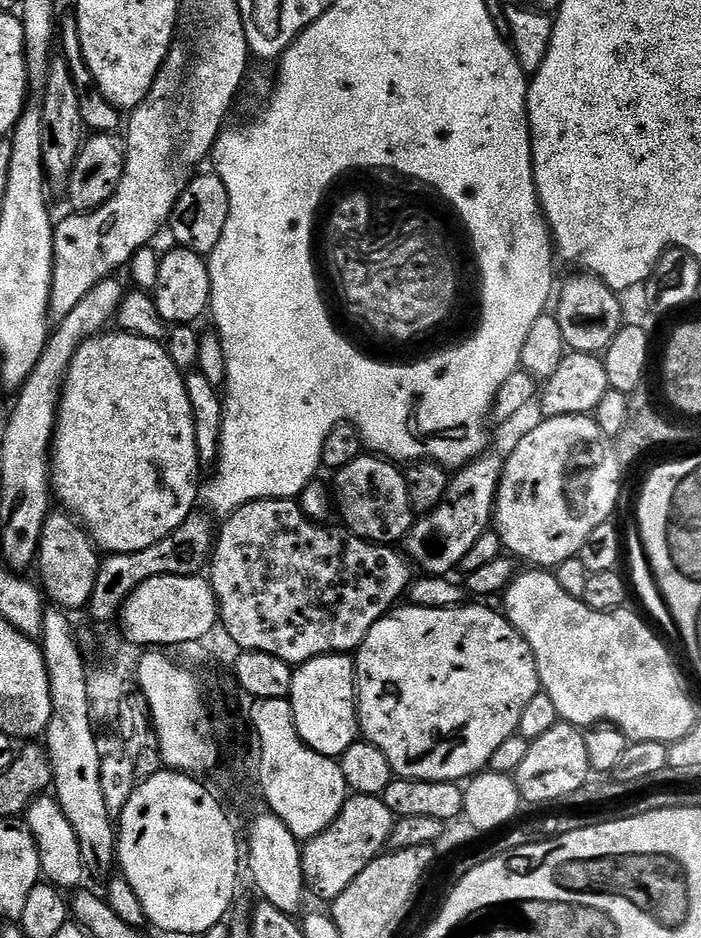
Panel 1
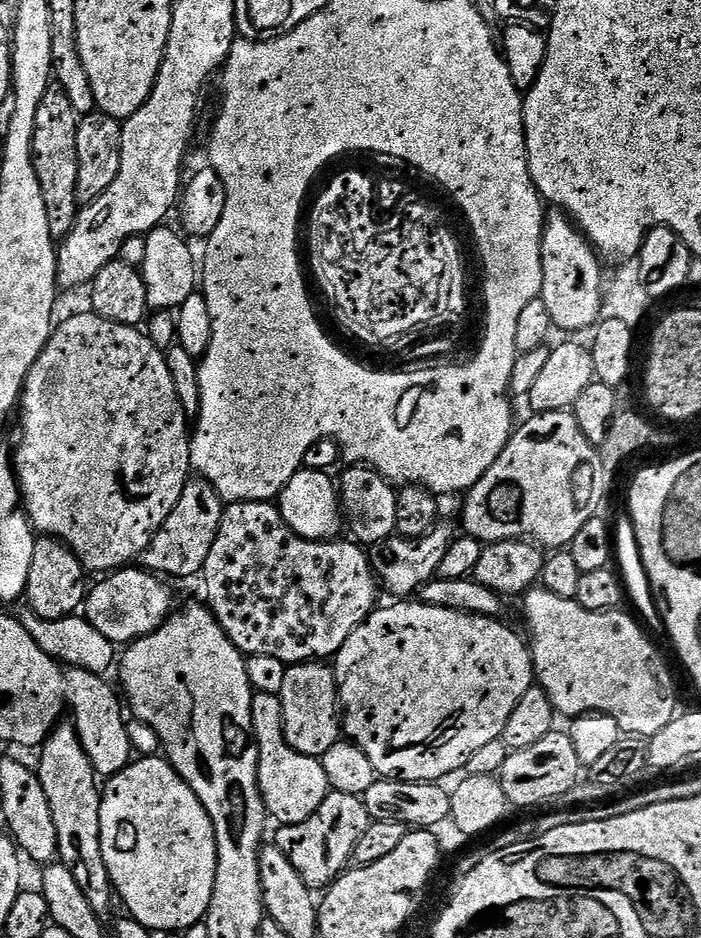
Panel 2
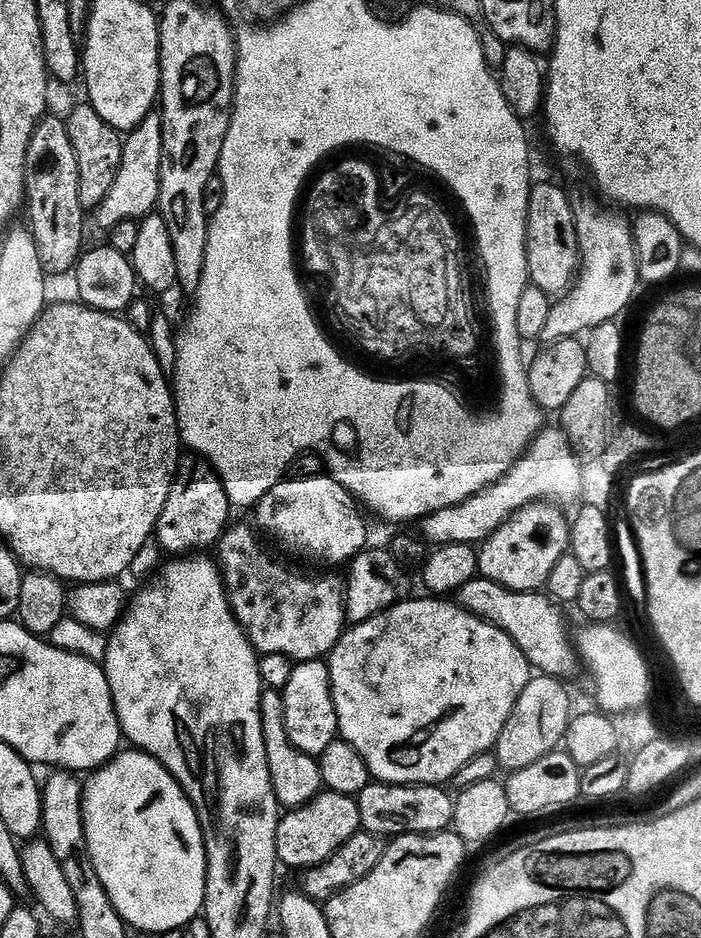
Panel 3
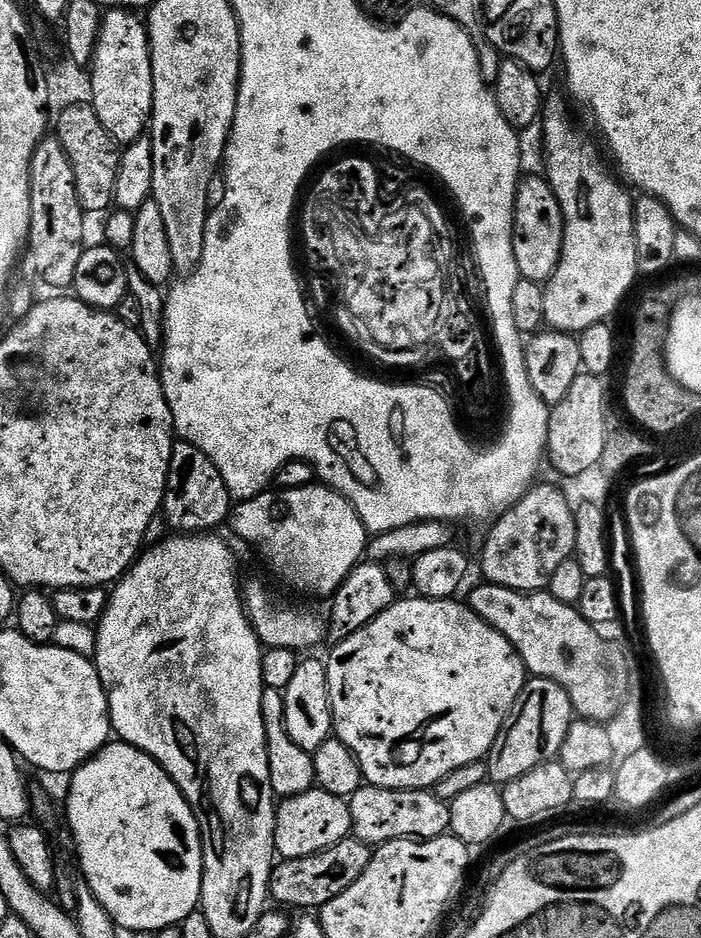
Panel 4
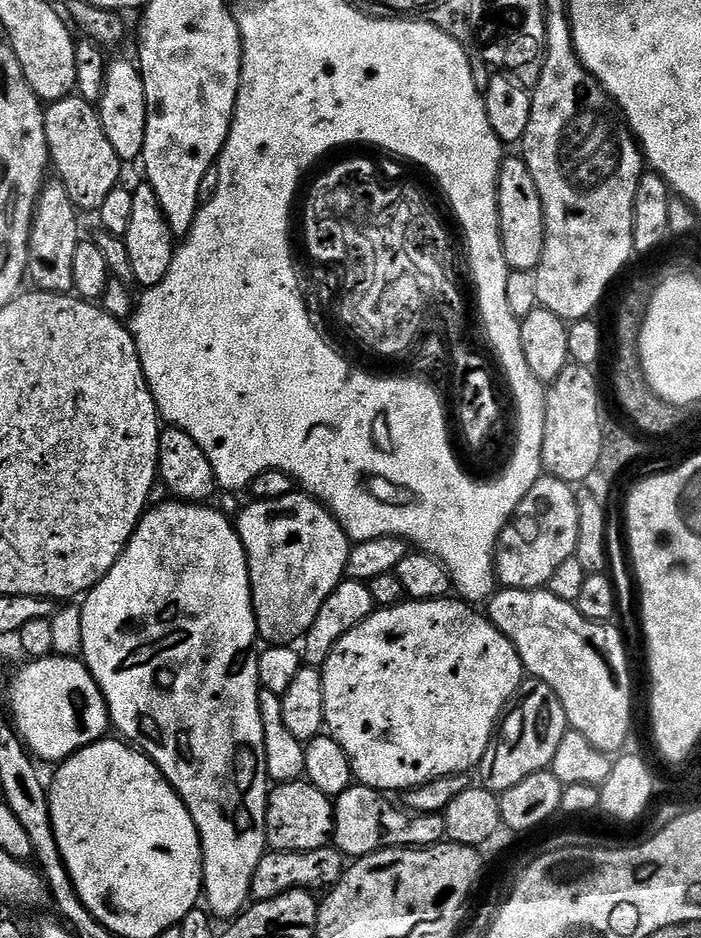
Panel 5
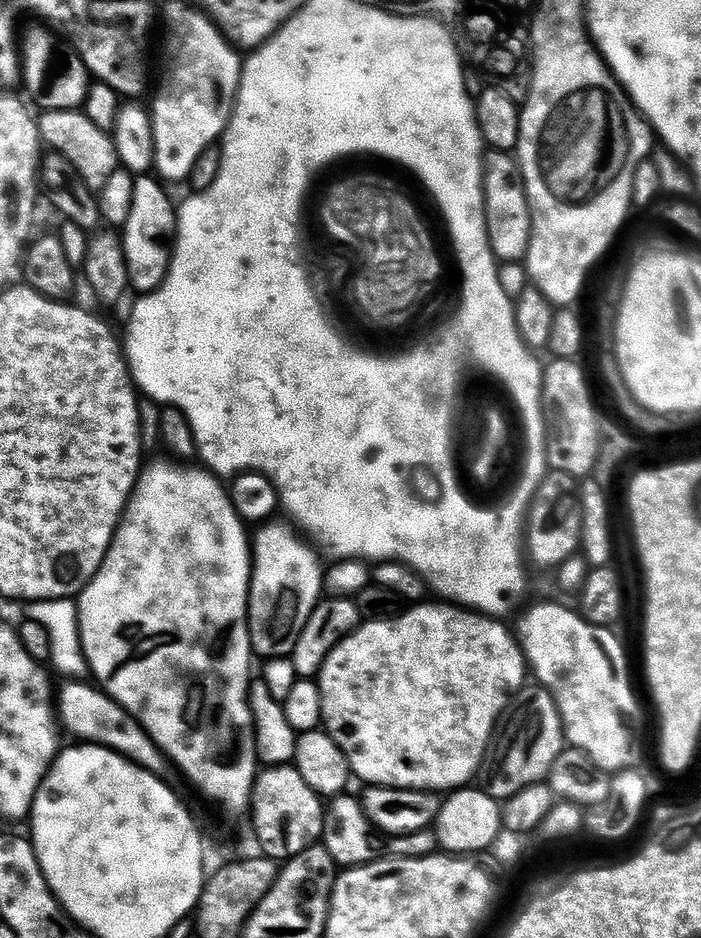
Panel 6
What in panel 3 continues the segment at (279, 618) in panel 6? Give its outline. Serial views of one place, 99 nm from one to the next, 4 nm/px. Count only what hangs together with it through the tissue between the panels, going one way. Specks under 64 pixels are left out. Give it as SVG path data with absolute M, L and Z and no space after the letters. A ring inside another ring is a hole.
M327 474L314 478L286 478L277 483L256 504L257 525L265 532L270 532L290 547L304 552L316 552L317 556L332 564L347 563L367 547L368 532L366 524L358 510L359 503L351 492Z

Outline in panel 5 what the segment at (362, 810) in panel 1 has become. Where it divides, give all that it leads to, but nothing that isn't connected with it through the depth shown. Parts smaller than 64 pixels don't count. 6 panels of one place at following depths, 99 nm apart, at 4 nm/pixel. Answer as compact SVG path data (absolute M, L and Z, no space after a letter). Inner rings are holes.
M307 779L276 784L268 793L268 848L274 852L305 852L325 847L332 840L335 814L333 797L322 794L322 790L308 783Z

